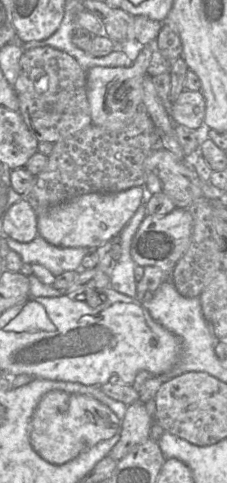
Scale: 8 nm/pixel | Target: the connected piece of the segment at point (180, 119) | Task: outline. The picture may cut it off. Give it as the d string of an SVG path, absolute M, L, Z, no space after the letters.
M184 90L170 106L170 116L176 125L192 130L204 130L206 103L200 90Z

